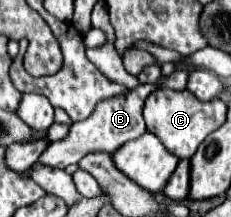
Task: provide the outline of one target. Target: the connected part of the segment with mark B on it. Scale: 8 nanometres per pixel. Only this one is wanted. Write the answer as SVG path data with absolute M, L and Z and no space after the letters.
M139 84L133 90L127 90L123 94L115 94L111 98L101 100L89 118L71 124L71 130L63 140L51 142L51 146L41 154L39 162L45 166L53 166L53 168L65 168L69 164L77 164L85 154L89 154L93 150L113 154L125 142L143 136L147 132L145 118L143 118L143 106L145 106L147 96L151 92L155 92L157 88L159 88L157 84Z

